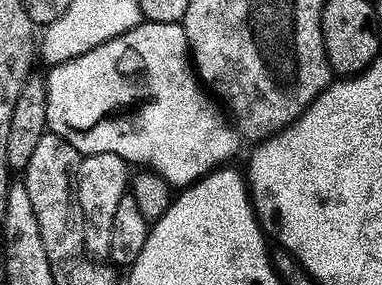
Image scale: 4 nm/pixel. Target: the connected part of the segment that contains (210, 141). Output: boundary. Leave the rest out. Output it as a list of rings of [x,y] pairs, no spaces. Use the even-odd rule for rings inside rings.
[[[143,21],[133,31],[103,43],[89,54],[54,66],[48,73],[49,130],[78,155],[117,154],[130,164],[142,162],[145,165],[142,167],[165,179],[170,187],[188,188],[206,174],[224,167],[237,150],[236,129],[199,81],[184,25]]]

